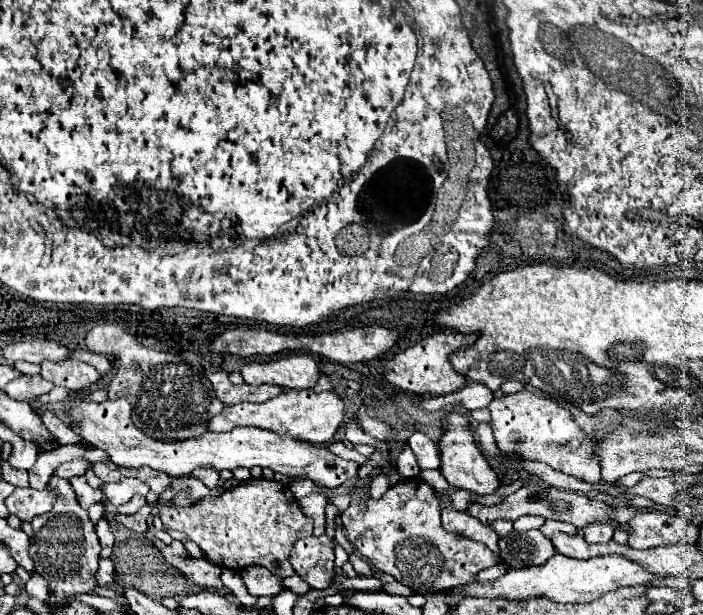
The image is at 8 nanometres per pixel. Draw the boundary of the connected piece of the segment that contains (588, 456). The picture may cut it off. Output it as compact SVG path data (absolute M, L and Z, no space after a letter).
M518 391L512 395L496 397L490 405L490 421L494 439L500 451L518 453L522 459L540 461L552 469L578 477L588 483L600 481L600 459L596 445L610 437L612 431L596 431L588 435L578 427L572 413L548 397L540 397L530 391Z

